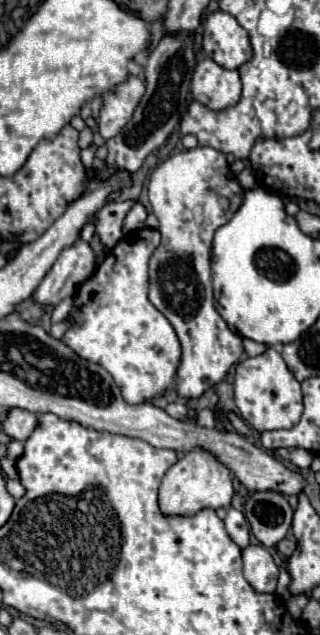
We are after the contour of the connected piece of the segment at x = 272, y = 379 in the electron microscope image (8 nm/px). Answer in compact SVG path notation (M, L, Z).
M268 348L256 358L246 358L236 366L234 402L242 414L242 420L258 432L290 428L302 416L302 388L294 374L288 370L282 356Z

